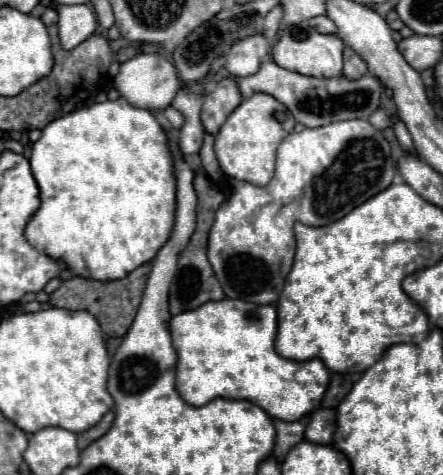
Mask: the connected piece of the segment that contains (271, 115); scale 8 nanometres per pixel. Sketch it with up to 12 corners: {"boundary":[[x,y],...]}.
{"boundary":[[270,94],[242,100],[216,134],[230,178],[266,186],[296,122]]}

